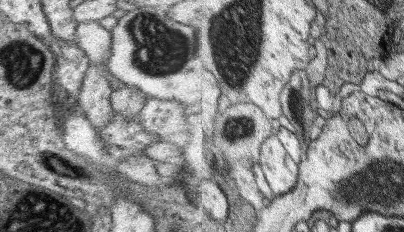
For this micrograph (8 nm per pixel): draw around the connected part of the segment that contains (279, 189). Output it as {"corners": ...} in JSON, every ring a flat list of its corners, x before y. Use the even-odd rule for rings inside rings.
{"corners":[[271,135,261,145,259,158,265,175,277,195,289,193,295,189,299,179,299,163,287,153,276,135]]}

